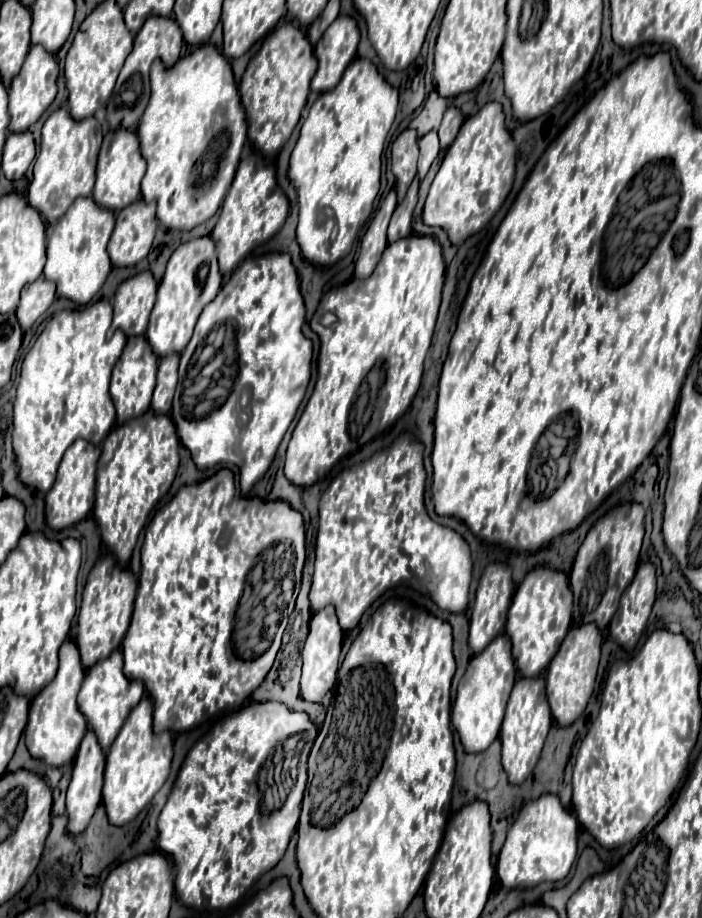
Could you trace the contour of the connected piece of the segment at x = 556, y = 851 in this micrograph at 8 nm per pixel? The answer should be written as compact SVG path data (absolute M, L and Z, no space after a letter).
M541 794L537 800L525 802L523 808L519 810L515 822L509 826L505 844L503 844L499 858L497 858L497 876L499 876L501 884L505 888L517 888L517 886L531 888L531 886L537 886L539 882L545 882L545 880L553 882L553 880L565 878L571 864L577 858L577 832L579 832L579 822L577 822L575 814L561 804L557 794Z

